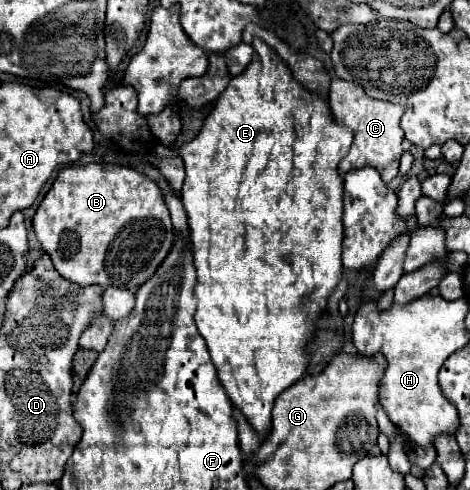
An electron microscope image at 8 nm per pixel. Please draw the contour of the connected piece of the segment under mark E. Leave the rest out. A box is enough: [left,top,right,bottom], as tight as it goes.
[181,37,353,437]

